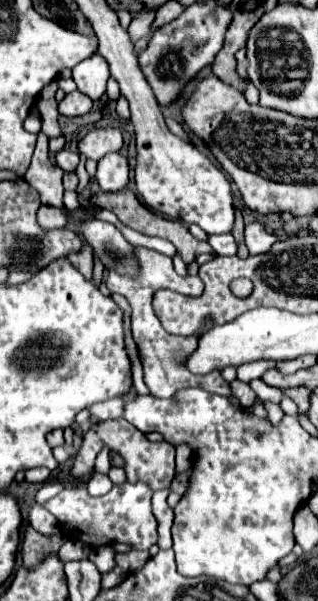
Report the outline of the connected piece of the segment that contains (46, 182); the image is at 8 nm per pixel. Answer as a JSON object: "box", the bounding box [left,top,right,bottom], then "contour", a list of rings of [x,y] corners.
{"box":[25,131,65,209],"contour":[[[39,131],[35,155],[29,171],[25,173],[25,181],[29,181],[39,191],[43,203],[51,203],[57,209],[65,209],[61,177],[63,177],[63,171],[49,155],[49,137],[45,137],[45,133]]]}

